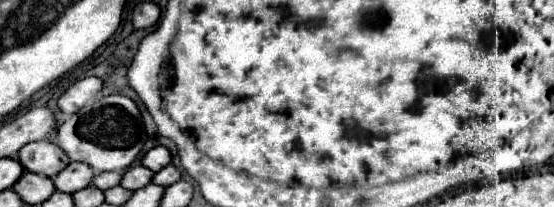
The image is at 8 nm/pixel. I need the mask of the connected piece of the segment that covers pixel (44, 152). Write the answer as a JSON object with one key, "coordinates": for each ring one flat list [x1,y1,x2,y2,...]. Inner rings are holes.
{"coordinates":[[30,142,20,148,18,162,28,170,36,174,44,174,48,178,54,178,66,164,70,162,68,156,52,142]]}

